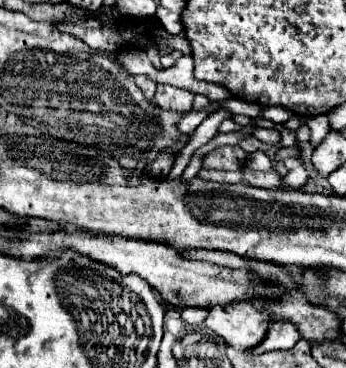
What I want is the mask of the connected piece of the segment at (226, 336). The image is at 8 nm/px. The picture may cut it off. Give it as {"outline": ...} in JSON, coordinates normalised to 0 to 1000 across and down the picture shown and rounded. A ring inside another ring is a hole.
{"outline":[[[720,821],[662,826],[656,837],[616,832],[604,837],[604,859],[592,870],[598,891],[627,902],[627,913],[685,951],[720,951],[725,940],[760,929],[783,875],[789,864],[777,848],[743,842]]]}

